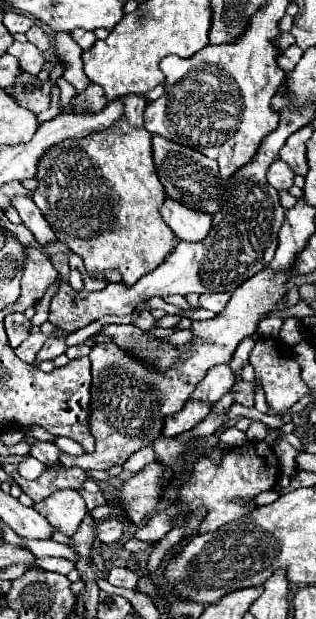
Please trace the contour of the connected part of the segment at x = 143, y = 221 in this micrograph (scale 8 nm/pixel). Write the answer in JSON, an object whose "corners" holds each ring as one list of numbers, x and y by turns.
{"corners":[[128,94,124,98,124,116,114,122,110,130,90,134,78,142,60,142,58,146,52,146,38,166,36,178,40,180,40,186,32,196,50,222,56,238,68,244,70,250,84,260,88,276,104,280,104,272,116,270,122,274,122,284,126,288,132,286,140,276,158,268,176,246,174,232,160,216,160,206,166,202,166,192,154,172,150,150,152,134,144,128,144,108,146,102,142,96]]}

